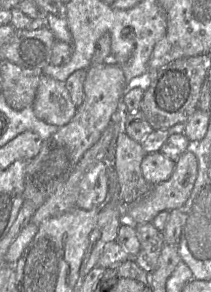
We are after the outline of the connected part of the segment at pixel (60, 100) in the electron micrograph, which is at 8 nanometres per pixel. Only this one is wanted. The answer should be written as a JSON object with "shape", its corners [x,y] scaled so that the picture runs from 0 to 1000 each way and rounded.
{"shape":[[[213,253],[190,264],[152,366],[175,404],[275,435],[318,425],[365,373],[308,281]]]}

